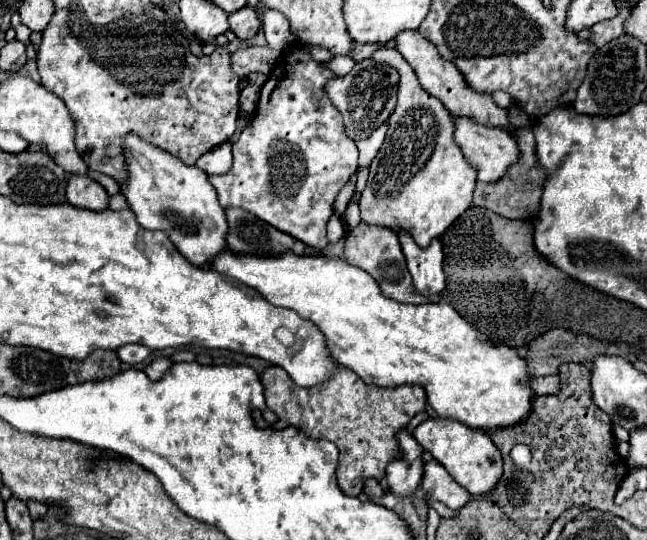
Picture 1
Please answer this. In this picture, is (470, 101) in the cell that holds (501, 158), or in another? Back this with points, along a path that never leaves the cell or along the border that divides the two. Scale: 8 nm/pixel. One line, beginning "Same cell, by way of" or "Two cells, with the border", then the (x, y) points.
Two cells, with the border (452, 114), (470, 116), (479, 124), (503, 127), (506, 128), (509, 132), (513, 133)

